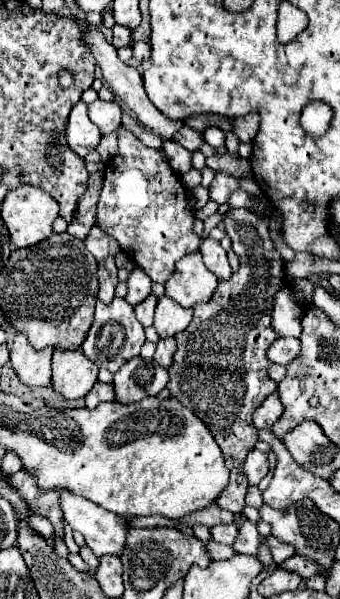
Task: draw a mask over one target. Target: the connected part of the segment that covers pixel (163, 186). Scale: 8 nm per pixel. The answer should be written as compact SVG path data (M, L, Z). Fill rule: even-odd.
M119 127L117 133L119 151L105 169L95 225L115 237L119 247L151 277L151 281L165 283L173 275L175 263L181 257L195 253L201 245L201 237L193 231L195 211L189 205L187 189L163 159L161 151L143 145L125 127Z

